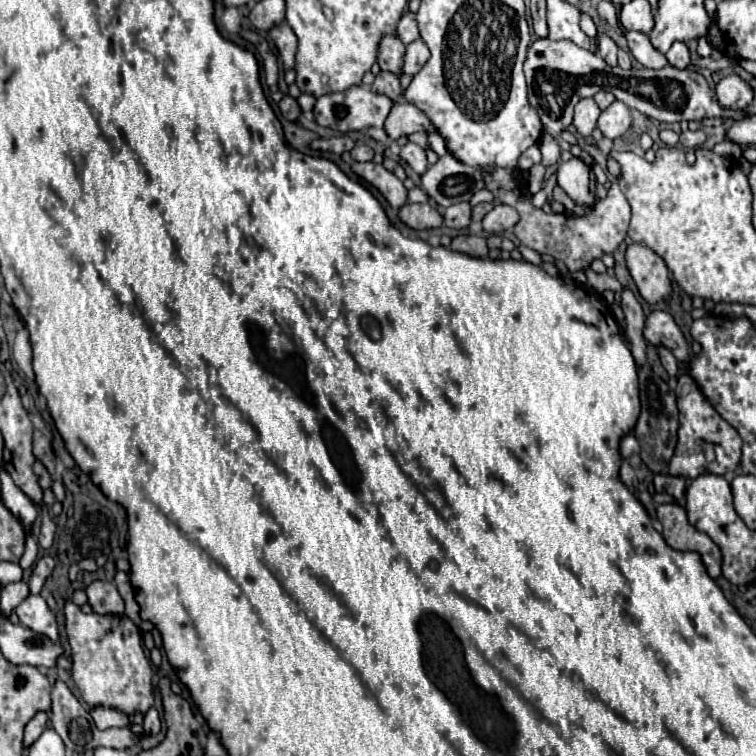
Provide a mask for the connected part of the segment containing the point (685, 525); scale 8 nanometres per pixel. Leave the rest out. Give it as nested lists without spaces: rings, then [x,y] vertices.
[[[660,504],[658,506],[658,520],[662,522],[662,536],[666,544],[674,550],[692,550],[698,552],[708,568],[708,574],[712,578],[718,578],[722,574],[722,554],[720,548],[710,540],[710,536],[694,530],[690,522],[686,520],[684,508],[676,504]]]

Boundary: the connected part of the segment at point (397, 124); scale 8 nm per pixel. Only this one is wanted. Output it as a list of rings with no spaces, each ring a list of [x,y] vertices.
[[[398,100],[394,108],[390,110],[384,130],[390,140],[398,140],[400,136],[408,136],[412,132],[436,132],[434,126],[430,126],[430,120],[422,110],[416,106],[410,106],[406,100]]]

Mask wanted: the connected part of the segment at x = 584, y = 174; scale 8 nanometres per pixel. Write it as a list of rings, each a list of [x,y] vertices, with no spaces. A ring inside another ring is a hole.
[[[573,157],[558,164],[558,186],[578,204],[594,204],[594,172],[582,159]]]

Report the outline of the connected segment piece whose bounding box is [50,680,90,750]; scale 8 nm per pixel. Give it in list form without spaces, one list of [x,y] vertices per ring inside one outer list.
[[[56,680],[56,684],[52,686],[52,718],[50,720],[68,750],[82,750],[76,744],[72,744],[72,740],[68,736],[68,724],[70,724],[70,720],[74,720],[78,716],[84,716],[90,720],[90,714],[82,708],[82,704],[70,692],[70,688],[62,680]]]

